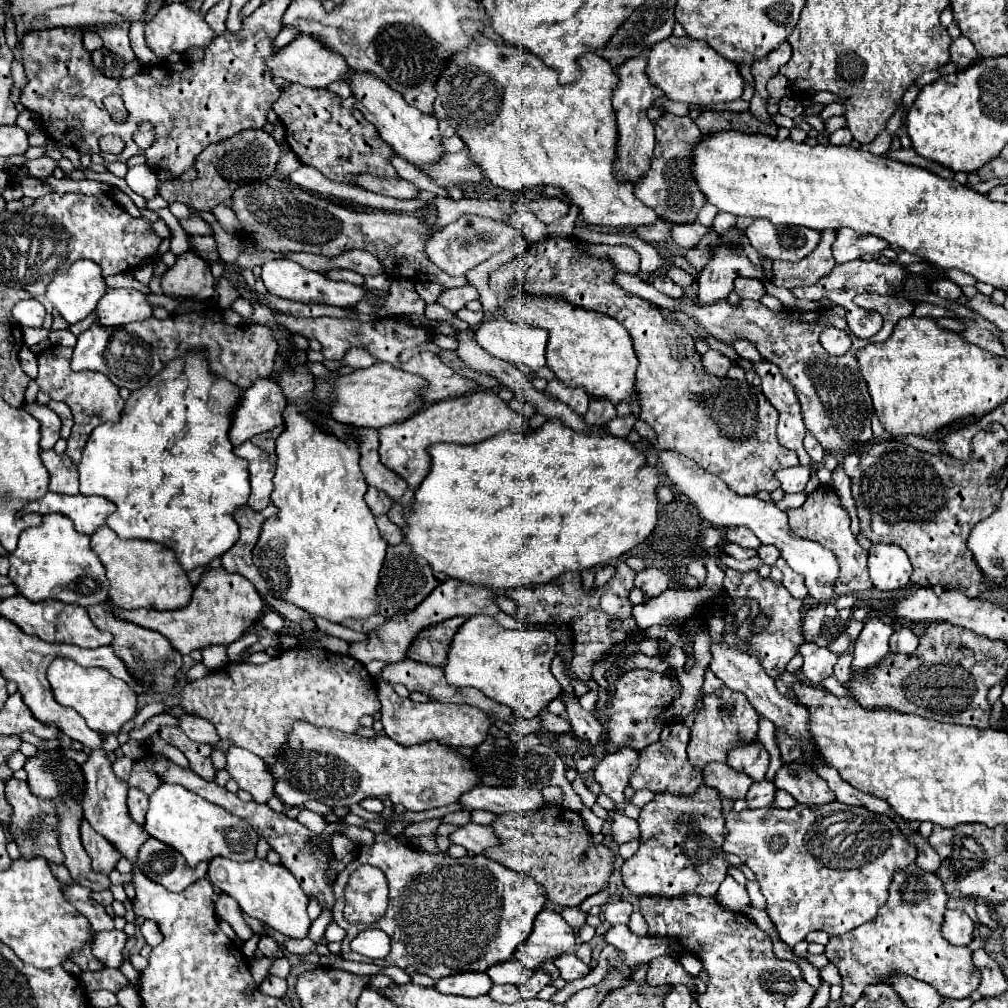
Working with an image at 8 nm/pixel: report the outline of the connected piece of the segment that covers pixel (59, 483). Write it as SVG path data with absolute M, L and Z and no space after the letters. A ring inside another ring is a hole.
M46 450L40 454L42 464L50 472L50 492L78 494L78 468L66 454Z

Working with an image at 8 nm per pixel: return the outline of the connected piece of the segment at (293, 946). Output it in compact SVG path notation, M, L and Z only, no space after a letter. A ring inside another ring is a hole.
M309 937L304 939L288 939L283 943L283 947L292 954L306 955L306 954L317 954L330 955L327 945L320 945L315 943Z

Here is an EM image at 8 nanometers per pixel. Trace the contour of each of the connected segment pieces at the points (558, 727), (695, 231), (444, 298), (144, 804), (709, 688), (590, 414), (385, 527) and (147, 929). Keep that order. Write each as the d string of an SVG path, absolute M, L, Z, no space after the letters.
M542 710L538 714L538 718L540 718L540 724L542 724L542 728L546 732L552 732L552 734L572 734L568 720L564 720L560 716L554 716L548 710Z
M692 222L692 224L674 224L672 226L672 240L680 246L680 248L694 248L698 246L700 238L706 236L712 228L702 226L700 222Z
M466 284L466 286L459 288L446 288L438 298L437 303L448 308L452 314L456 314L470 300L478 300L478 292L470 284Z
M130 788L128 790L128 808L130 808L130 818L134 818L134 822L144 826L144 816L148 810L148 796L138 788Z
M708 670L708 672L706 672L706 678L704 678L702 692L716 692L716 690L720 690L720 688L724 688L722 680L718 680L718 678Z
M598 398L598 400L592 400L590 402L590 408L584 416L584 420L588 424L600 424L604 426L606 420L612 420L616 416L616 410L614 410L614 404L606 398Z
M376 516L376 524L378 524L378 528L380 528L382 538L384 538L388 544L400 544L400 542L402 542L402 530L400 530L396 524L392 524L392 522L388 520L388 516Z
M146 920L142 926L140 926L140 932L142 932L142 936L146 938L146 942L154 948L154 946L158 946L160 942L162 942L162 932L160 932L160 928L156 926L156 922L152 922L152 920Z

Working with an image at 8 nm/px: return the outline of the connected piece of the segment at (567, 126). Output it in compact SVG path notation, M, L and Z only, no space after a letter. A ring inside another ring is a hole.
M462 22L462 30L470 34L470 46L462 54L454 54L446 70L438 76L434 116L446 118L448 124L468 146L470 160L480 166L492 184L519 192L540 186L560 186L566 198L580 208L582 218L588 224L626 232L642 224L654 224L658 216L654 210L644 206L634 194L632 186L614 178L614 146L616 146L616 114L612 110L612 94L618 84L618 76L610 64L596 52L586 52L578 58L580 78L572 84L562 86L552 68L548 68L536 54L514 44L496 44L494 40L482 38L482 22Z

